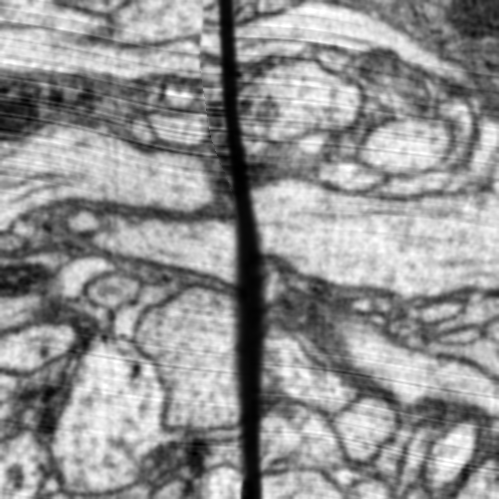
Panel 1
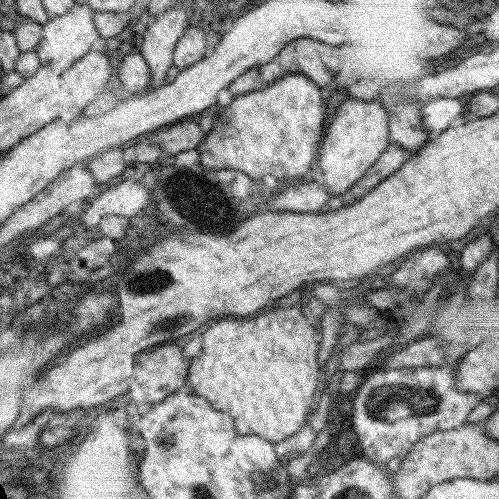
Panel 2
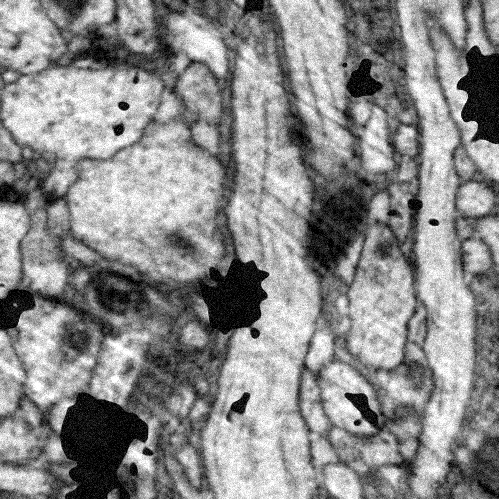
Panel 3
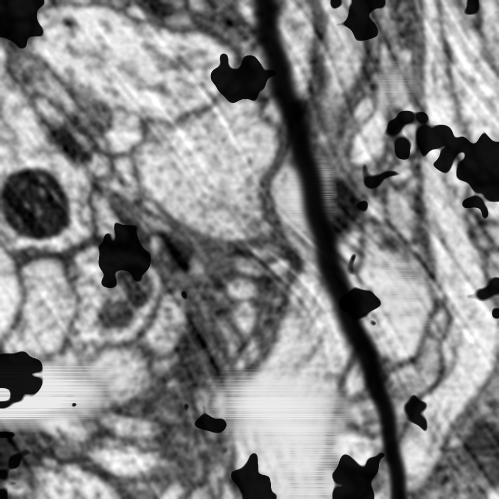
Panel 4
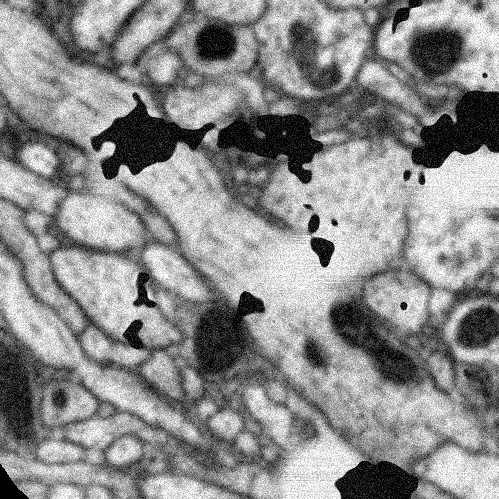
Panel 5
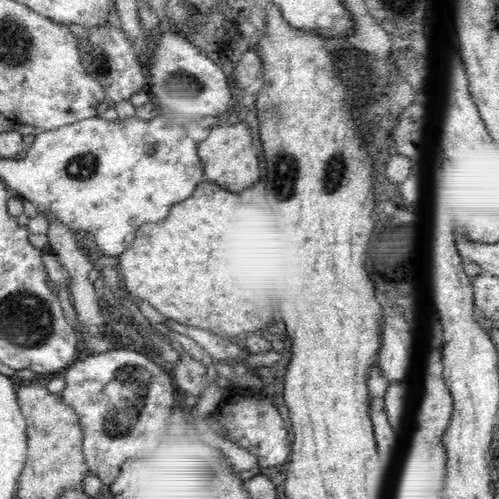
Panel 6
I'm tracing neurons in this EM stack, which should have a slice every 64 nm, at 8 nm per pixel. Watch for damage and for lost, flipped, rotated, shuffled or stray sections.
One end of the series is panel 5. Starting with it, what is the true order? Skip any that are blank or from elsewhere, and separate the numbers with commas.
5, 6, 2, 4, 3, 1

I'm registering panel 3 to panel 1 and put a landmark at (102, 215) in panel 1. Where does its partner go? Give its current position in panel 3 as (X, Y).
(272, 71)

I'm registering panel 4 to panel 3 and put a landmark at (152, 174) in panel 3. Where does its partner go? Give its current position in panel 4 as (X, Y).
(215, 141)

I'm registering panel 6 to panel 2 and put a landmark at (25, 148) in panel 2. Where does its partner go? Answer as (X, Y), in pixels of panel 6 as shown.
(469, 104)

